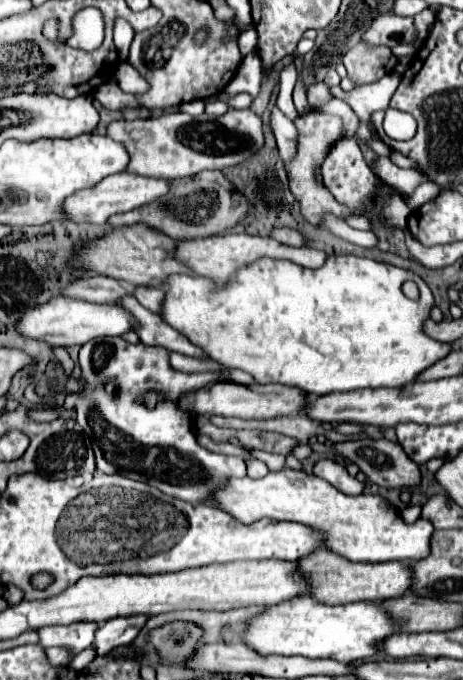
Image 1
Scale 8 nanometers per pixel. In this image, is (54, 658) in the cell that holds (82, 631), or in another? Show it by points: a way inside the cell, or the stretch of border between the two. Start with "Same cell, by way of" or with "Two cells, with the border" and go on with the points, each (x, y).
Two cells, with the border (44, 649), (52, 647), (66, 648), (68, 649), (68, 651), (70, 651), (70, 653), (73, 653), (74, 656)

